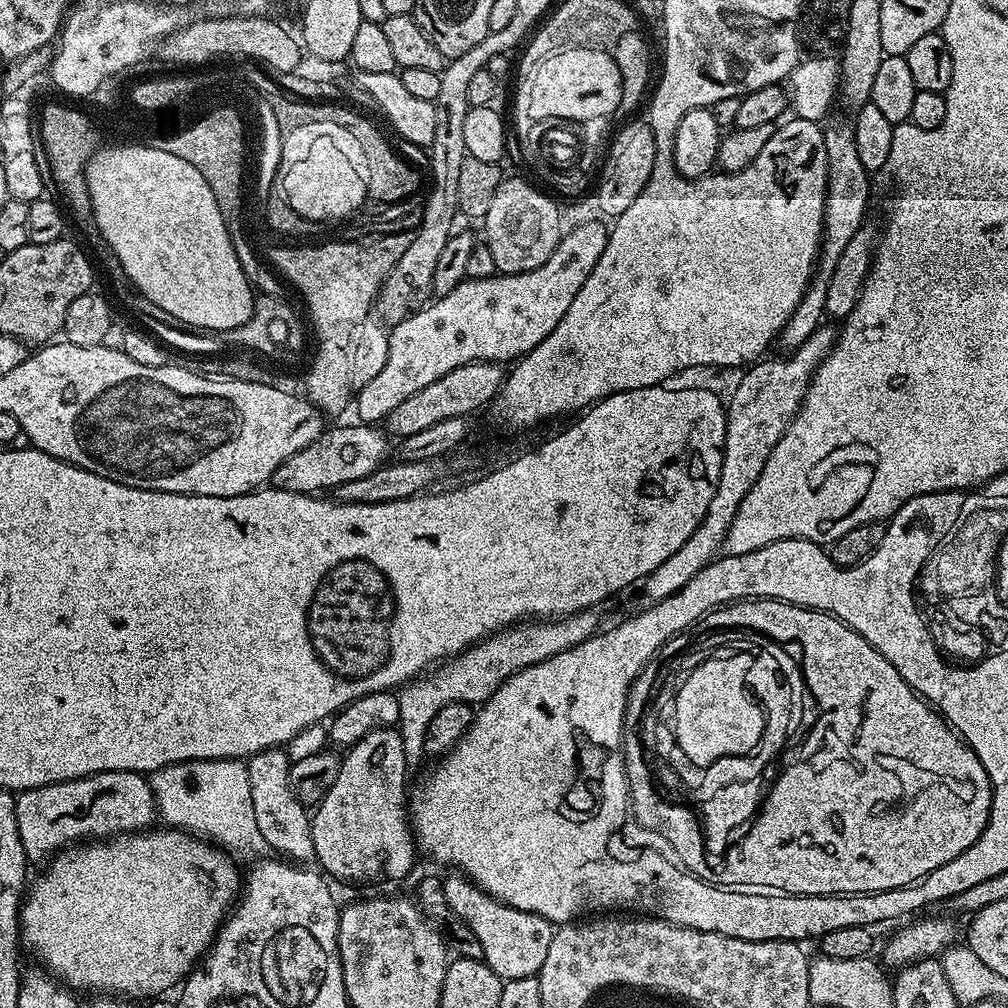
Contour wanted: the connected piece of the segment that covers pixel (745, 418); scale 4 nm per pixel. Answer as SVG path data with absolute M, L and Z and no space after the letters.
M835 327L832 328L816 328L814 334L802 342L802 346L787 353L785 360L764 358L753 363L743 373L745 376L737 382L732 397L726 400L726 442L722 454L722 474L718 474L714 498L710 498L710 506L698 530L694 530L694 534L690 534L685 544L673 556L666 558L658 570L644 577L642 589L645 605L657 604L664 598L670 598L670 594L678 594L678 590L682 590L682 586L686 586L686 582L698 574L698 570L721 555L726 534L738 514L738 506L742 506L742 498L746 498L746 494L750 494L750 486L758 482L766 466L766 458L770 458L770 450L778 446L790 422L798 414L808 387L812 384L816 367L831 354L836 344L838 332Z

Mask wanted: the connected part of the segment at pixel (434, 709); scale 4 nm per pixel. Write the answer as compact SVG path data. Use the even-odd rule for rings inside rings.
M589 610L577 612L574 616L548 618L543 622L514 624L511 628L503 628L501 632L487 636L485 640L472 645L460 655L443 661L427 674L417 676L415 680L403 685L398 692L403 727L422 730L430 726L434 714L438 714L442 706L450 706L450 702L473 706L483 704L492 697L494 690L498 690L498 686L502 686L502 682L506 682L506 678L510 678L515 672L521 672L526 666L534 666L538 662L546 662L546 658L562 654L562 650L570 650L596 635L601 627L598 613L599 611Z

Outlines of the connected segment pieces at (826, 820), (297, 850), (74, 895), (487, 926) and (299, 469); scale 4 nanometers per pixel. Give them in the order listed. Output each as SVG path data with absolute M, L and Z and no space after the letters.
M733 600L722 608L713 608L699 622L699 626L711 626L712 628L724 628L724 624L744 624L749 634L756 634L760 628L760 620L784 620L784 624L800 639L800 652L798 659L802 665L806 692L809 697L816 699L816 704L824 713L816 724L816 732L812 732L804 740L804 749L800 757L781 774L772 788L772 793L762 800L762 807L751 823L750 830L754 835L761 834L764 837L762 847L755 846L755 842L747 839L735 841L724 857L722 866L723 881L721 887L731 887L736 890L756 890L763 888L783 895L803 896L833 896L852 895L854 893L888 892L891 889L907 888L913 883L922 880L924 876L933 872L938 866L953 861L958 854L962 854L978 840L982 830L988 825L989 814L992 813L992 783L982 766L982 762L974 754L974 750L964 740L964 737L940 715L937 709L931 707L924 697L912 688L862 638L859 634L848 628L837 616L831 616L828 612L818 612L815 608L802 608L798 604L787 604L784 600Z
M283 747L267 748L258 754L247 757L246 771L250 778L250 800L254 802L254 822L258 822L258 830L262 834L265 845L269 849L281 852L292 860L312 860L316 855L314 842L312 841L312 822L310 812L305 805L298 802L298 798L292 796L290 790L290 778L288 777L288 765L290 756L287 756Z
M159 826L160 828L153 827L151 830L141 830L139 832L126 832L119 836L113 836L107 842L80 842L75 846L69 846L56 853L47 861L44 876L40 876L31 881L30 887L27 889L26 895L20 905L20 938L25 949L29 948L32 951L32 956L36 960L41 960L43 967L47 969L49 973L57 981L63 982L69 989L80 992L96 992L92 994L107 994L113 998L127 998L133 1002L139 1002L139 1000L145 1000L145 1002L151 1001L153 998L163 997L168 994L168 991L175 989L177 985L181 983L187 977L188 973L200 963L205 952L212 946L212 941L216 938L216 933L220 931L221 925L224 923L226 917L229 915L230 909L237 903L238 897L242 892L242 872L238 867L237 861L233 857L229 856L227 852L221 850L217 845L209 842L204 838L197 838L181 829L170 828L167 826Z
M463 874L452 875L456 876L445 875L443 877L444 893L448 903L447 911L449 913L453 912L468 927L465 929L478 942L478 946L482 946L484 963L488 964L490 970L494 970L494 974L498 974L498 978L503 981L513 980L514 978L530 978L531 976L539 977L542 962L546 962L546 954L550 950L554 925L538 914L518 910L514 906L506 906L502 902L498 902Z
M351 422L352 424L344 424L341 428L329 427L314 442L310 442L310 446L306 446L302 450L298 450L298 454L294 454L288 460L282 462L282 466L278 466L278 470L274 470L270 481L271 487L281 488L287 492L307 492L309 494L324 494L327 490L334 490L338 486L342 486L342 482L354 482L356 478L366 478L366 474L370 474L374 470L383 468L390 456L390 446L388 450L389 437L383 431L379 432L379 427L363 422Z

